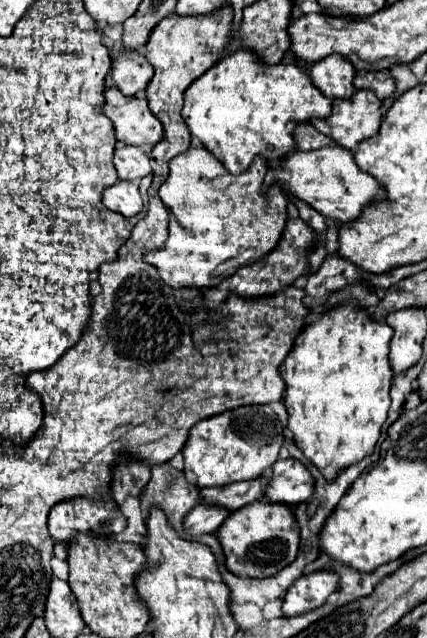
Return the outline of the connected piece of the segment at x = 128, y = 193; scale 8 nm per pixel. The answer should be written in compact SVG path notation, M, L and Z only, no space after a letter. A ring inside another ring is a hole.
M125 180L115 182L103 192L103 204L109 210L119 212L127 218L139 214L143 210L143 200L141 200L137 182L125 182Z

